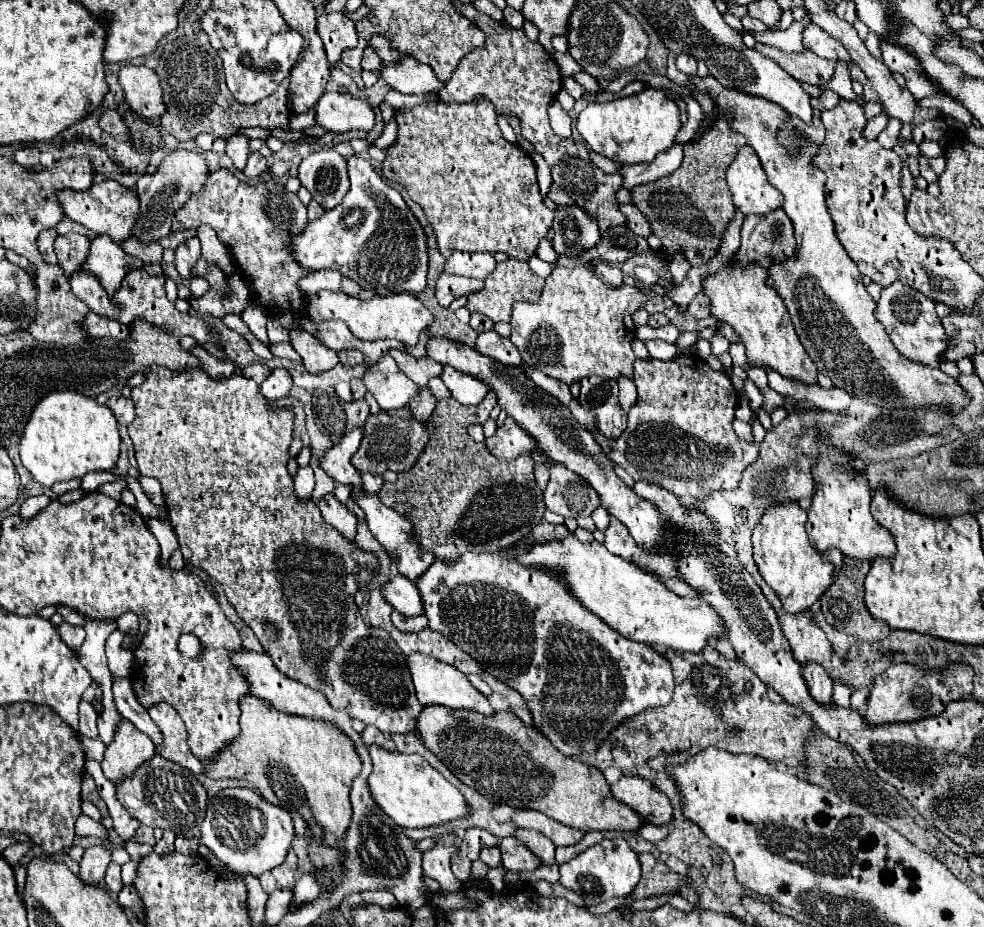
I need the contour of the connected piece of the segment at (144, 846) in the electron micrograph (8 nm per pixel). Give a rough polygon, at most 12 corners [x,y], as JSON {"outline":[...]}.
{"outline":[[128,841],[122,847],[132,861],[140,863],[154,851],[154,845]]}

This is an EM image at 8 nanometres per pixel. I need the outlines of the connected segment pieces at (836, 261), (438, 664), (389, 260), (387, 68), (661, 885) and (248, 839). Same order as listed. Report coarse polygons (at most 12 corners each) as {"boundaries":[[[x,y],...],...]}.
{"boundaries":[[[688,77],[732,121],[794,223],[772,265],[796,333],[834,387],[882,409],[968,401],[896,353],[838,243],[812,165],[776,103]],[[422,653],[410,655],[422,707],[494,713],[464,673]],[[366,159],[350,193],[292,237],[306,269],[380,297],[422,293],[428,245]],[[404,57],[380,77],[400,93],[440,93],[430,65]],[[650,853],[638,855],[642,881],[632,899],[674,893],[688,877],[672,873]],[[252,789],[208,799],[200,843],[230,871],[284,861],[294,825]]]}

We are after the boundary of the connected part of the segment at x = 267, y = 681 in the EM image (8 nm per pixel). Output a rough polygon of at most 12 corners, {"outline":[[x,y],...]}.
{"outline":[[230,653],[250,693],[276,709],[338,725],[372,773],[350,717],[326,697],[280,673],[268,653]]}

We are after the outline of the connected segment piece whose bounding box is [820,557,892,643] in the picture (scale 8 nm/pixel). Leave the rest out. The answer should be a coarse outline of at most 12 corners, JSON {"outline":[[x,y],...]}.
{"outline":[[844,557],[828,593],[826,621],[860,641],[892,629],[864,609],[870,561]]}

